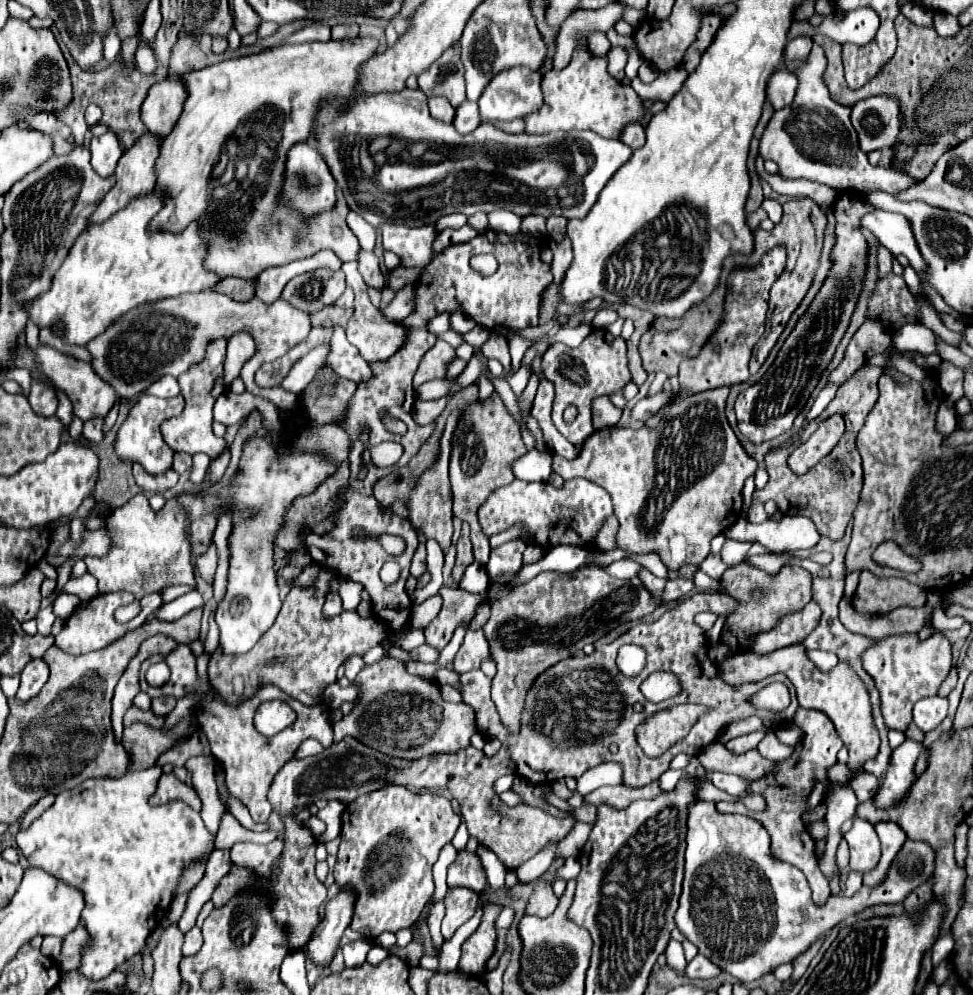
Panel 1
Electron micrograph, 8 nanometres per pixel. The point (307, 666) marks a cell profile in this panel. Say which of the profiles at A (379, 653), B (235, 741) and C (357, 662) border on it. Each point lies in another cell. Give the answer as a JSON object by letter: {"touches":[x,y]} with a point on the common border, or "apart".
{"A":{"touches":[370,648]},"B":{"touches":[257,691]},"C":{"touches":[351,655]}}

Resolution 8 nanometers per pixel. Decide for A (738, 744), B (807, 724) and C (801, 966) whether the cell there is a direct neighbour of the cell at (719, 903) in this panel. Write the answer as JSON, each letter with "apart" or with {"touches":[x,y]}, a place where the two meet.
{"A":"apart","B":{"touches":[788,862]},"C":{"touches":[808,948]}}

